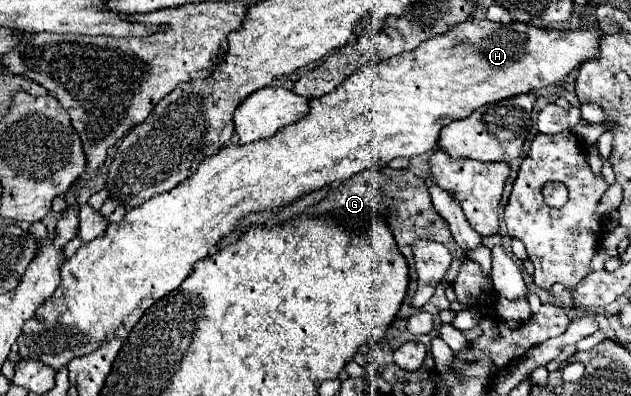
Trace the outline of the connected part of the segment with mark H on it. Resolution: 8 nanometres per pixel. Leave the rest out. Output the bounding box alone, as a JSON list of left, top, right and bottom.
[18,20,600,368]

